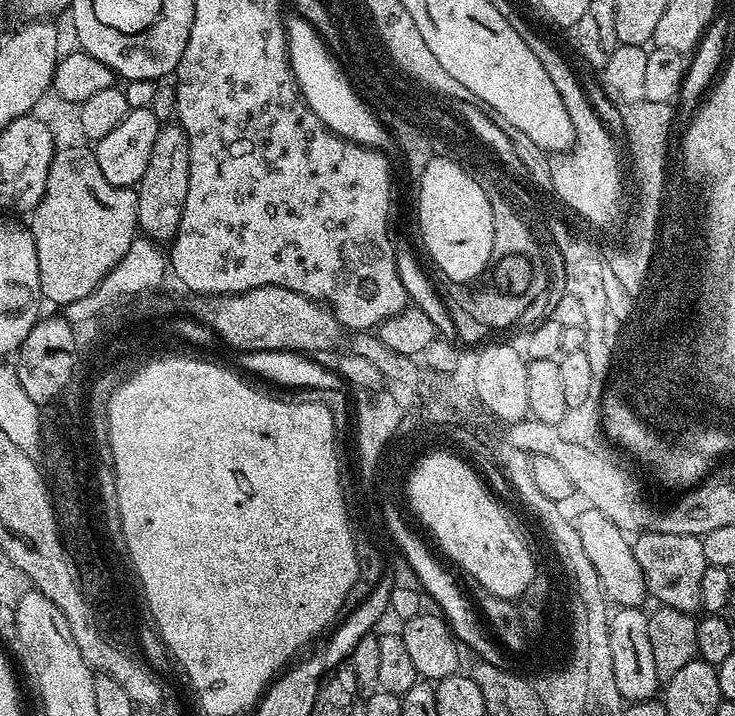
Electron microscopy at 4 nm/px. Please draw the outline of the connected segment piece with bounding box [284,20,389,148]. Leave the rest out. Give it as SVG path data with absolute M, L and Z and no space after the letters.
M292 20L292 24L284 24L284 35L288 37L288 63L292 65L292 73L296 84L304 96L305 104L318 114L318 118L328 120L340 132L348 132L348 136L356 136L356 140L368 140L368 144L380 144L380 148L389 146L387 136L376 128L376 121L364 108L360 108L360 100L348 92L348 84L344 84L346 74L340 69L340 64L332 64L328 56L324 56L324 48L320 48L320 40L312 36L312 30L300 20Z

